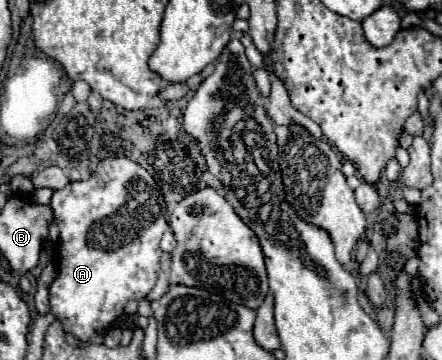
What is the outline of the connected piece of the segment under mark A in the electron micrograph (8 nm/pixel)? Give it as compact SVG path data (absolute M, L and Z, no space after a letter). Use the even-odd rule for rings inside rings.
M112 157L100 161L88 181L68 183L54 191L50 207L54 221L60 227L56 251L58 275L50 283L50 311L56 315L56 321L62 323L64 333L70 333L80 341L90 341L124 313L128 301L144 299L154 287L162 259L160 237L168 227L166 203L156 181L146 169L126 157Z

